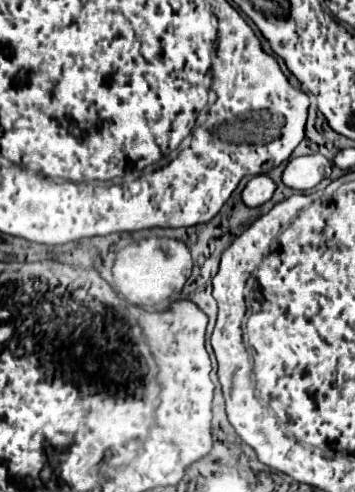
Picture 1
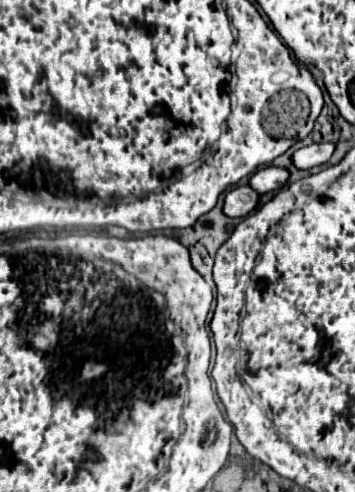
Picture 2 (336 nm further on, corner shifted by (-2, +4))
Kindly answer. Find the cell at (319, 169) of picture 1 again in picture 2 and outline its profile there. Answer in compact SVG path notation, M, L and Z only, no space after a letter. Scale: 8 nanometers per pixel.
M264 167L258 169L252 177L250 177L250 187L256 189L260 195L270 193L270 191L280 191L282 187L286 187L290 179L290 171L284 167Z

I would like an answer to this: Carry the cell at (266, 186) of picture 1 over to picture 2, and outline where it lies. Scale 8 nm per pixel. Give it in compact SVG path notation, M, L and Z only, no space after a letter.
M250 185L236 187L226 195L224 213L228 217L246 217L248 213L252 213L256 209L258 199L260 199L260 195L254 189L250 189Z

